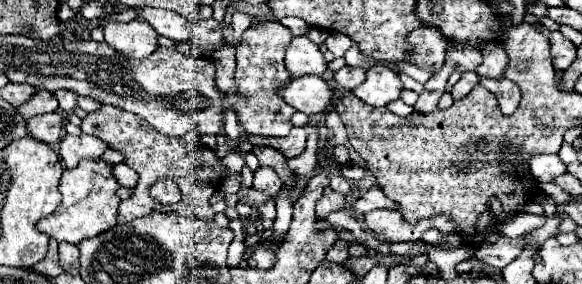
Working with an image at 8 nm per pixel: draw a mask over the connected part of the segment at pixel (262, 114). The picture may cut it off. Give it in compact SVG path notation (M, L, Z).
M264 21L250 25L242 41L236 45L236 83L242 93L242 97L226 95L228 103L238 113L240 123L244 125L246 133L258 133L258 135L288 135L292 125L290 117L294 113L294 107L290 107L278 93L276 87L290 79L290 73L284 67L284 51L290 43L292 35L290 29L286 29L278 21Z

